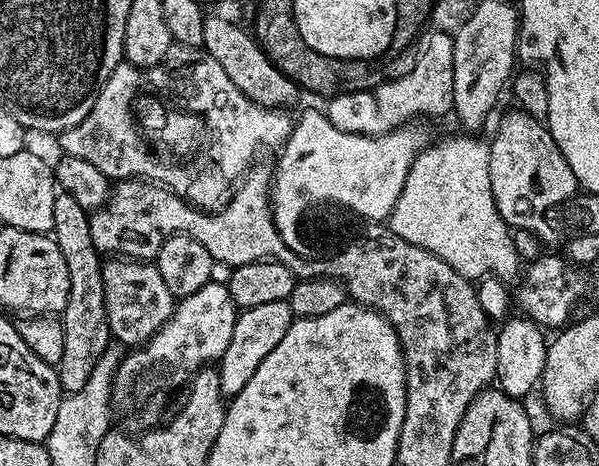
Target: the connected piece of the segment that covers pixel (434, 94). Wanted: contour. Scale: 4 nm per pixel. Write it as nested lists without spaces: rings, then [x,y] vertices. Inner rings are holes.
[[[443,30],[424,33],[423,51],[408,74],[398,76],[374,86],[371,90],[358,90],[352,94],[336,94],[326,99],[327,119],[341,132],[353,132],[365,136],[381,136],[408,125],[418,114],[427,118],[450,115],[453,110],[453,44],[454,37]]]

